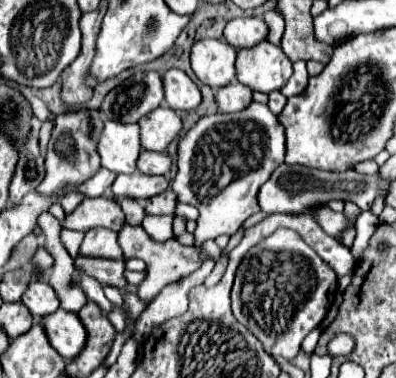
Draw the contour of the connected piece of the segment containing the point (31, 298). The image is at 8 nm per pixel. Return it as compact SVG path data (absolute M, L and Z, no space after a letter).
M33 279L29 283L21 301L31 311L35 321L41 321L45 315L51 315L59 309L59 299L57 299L53 287L41 279Z

